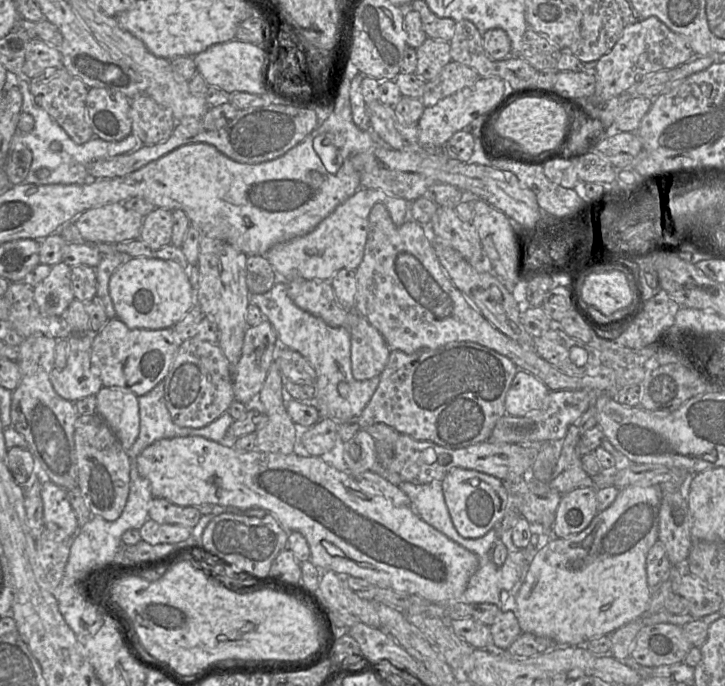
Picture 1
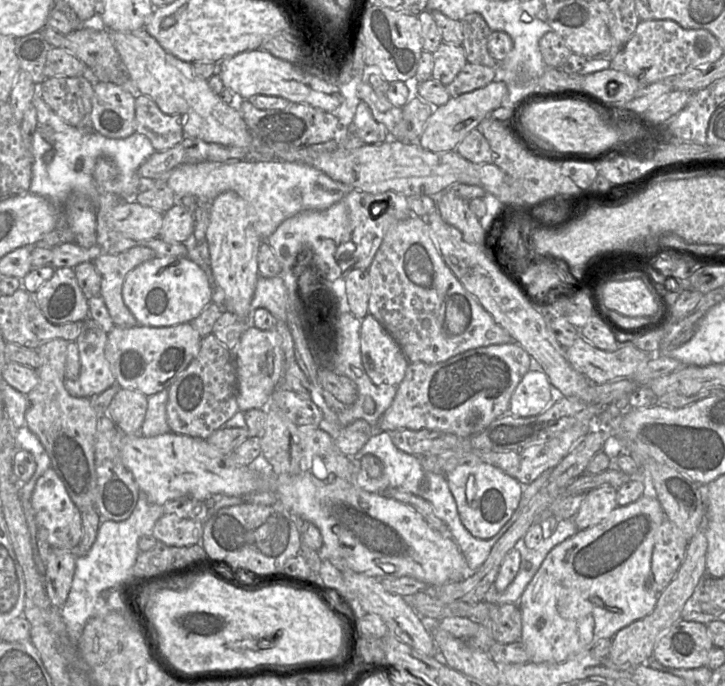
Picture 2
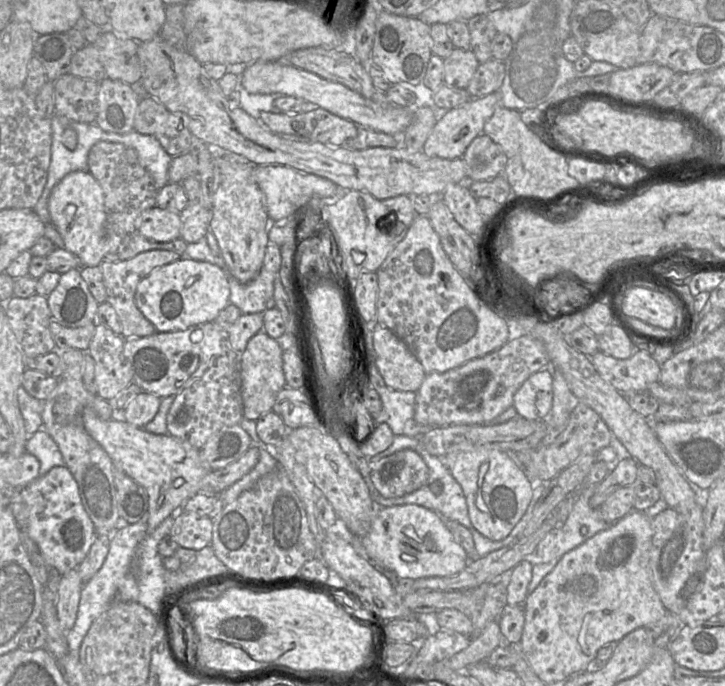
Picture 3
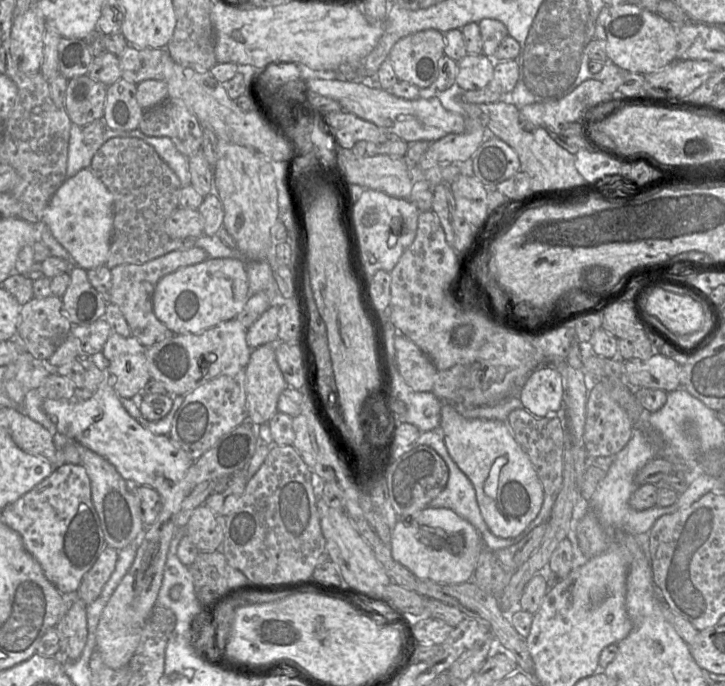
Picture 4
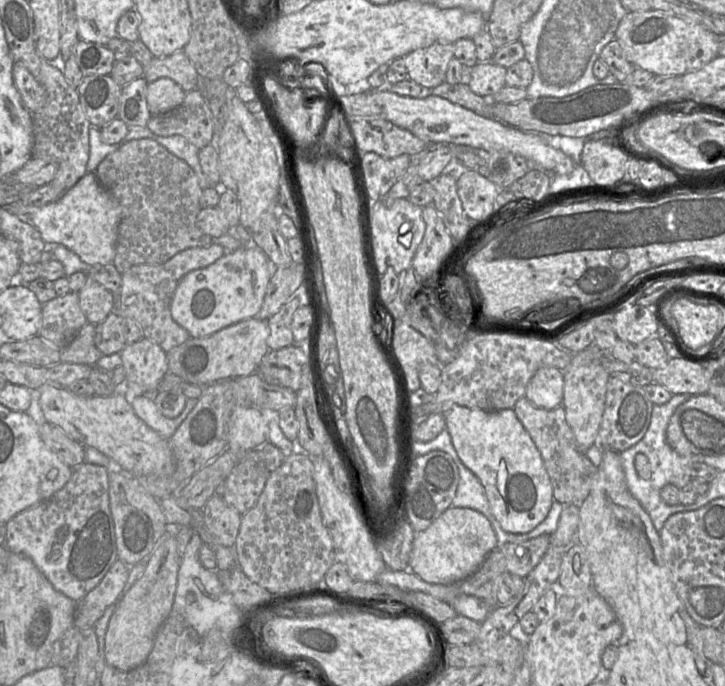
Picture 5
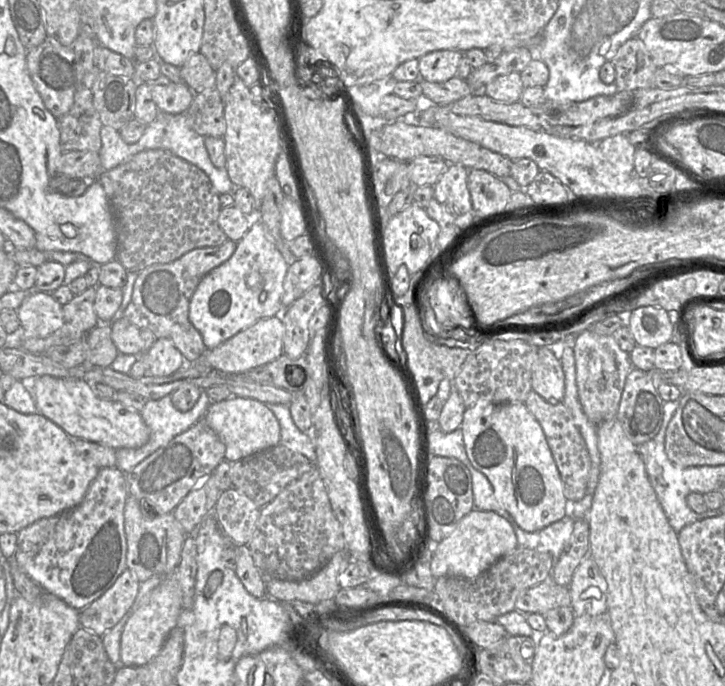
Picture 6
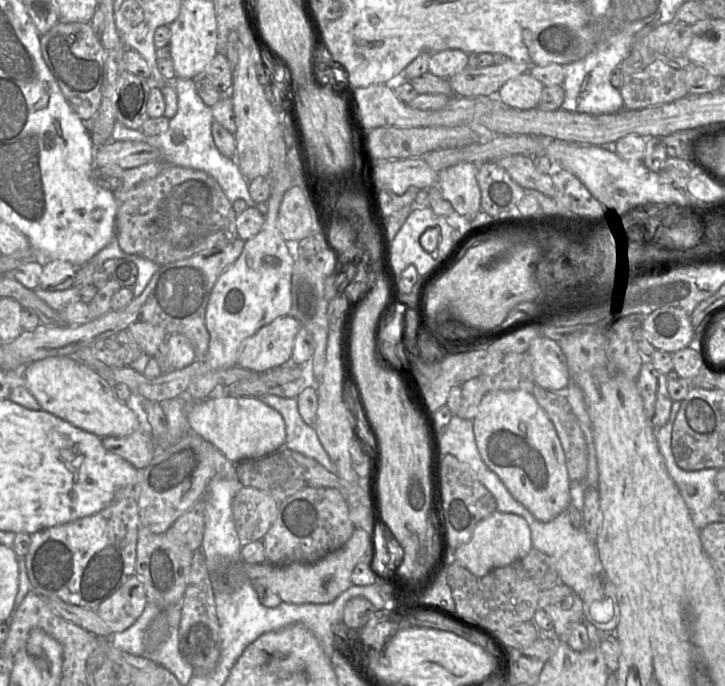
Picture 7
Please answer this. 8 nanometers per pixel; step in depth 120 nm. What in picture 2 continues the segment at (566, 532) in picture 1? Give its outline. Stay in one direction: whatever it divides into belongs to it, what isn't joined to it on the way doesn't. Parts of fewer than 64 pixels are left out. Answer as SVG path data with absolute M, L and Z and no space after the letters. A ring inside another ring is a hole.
M599 486L589 490L573 517L577 529L588 529L606 518L618 506L616 496L617 489L611 486Z

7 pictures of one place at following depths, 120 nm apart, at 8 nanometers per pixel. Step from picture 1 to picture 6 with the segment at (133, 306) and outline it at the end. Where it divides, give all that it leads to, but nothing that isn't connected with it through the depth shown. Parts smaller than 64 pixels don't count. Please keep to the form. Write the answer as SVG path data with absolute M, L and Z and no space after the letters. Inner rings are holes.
M263 223L251 224L243 238L237 242L233 255L202 278L190 300L189 319L200 332L206 348L213 349L258 321L276 316L282 308L283 283L288 267L270 240Z

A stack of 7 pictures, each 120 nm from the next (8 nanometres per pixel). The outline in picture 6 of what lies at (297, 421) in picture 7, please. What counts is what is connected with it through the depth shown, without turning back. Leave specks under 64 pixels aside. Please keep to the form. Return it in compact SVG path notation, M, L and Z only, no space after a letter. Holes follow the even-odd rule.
M267 404L280 425L280 444L309 459L316 466L316 451L310 436L294 424L289 405Z

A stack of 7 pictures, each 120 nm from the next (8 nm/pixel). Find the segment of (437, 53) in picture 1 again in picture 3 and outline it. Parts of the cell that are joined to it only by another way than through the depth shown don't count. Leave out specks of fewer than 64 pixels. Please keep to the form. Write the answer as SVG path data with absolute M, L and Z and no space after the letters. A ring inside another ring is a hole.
M454 47L450 56L444 58L444 84L466 89L479 64L471 49Z

